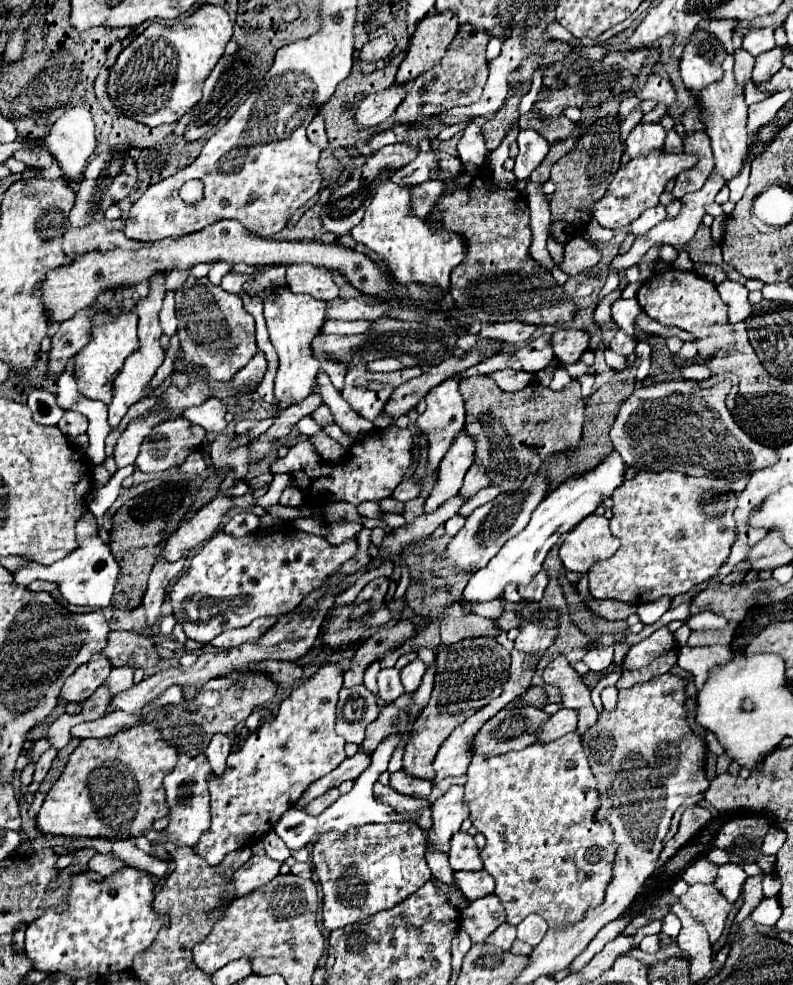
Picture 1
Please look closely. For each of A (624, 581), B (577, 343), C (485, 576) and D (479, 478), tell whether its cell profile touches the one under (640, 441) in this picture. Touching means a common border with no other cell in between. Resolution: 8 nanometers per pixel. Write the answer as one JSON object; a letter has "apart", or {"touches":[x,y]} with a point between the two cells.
{"A":{"touches":[685,474]},"B":"apart","C":{"touches":[621,458]},"D":"apart"}

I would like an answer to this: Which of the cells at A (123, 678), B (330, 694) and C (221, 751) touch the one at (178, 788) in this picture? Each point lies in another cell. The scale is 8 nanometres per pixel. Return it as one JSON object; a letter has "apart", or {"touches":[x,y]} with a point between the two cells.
{"A":"apart","B":{"touches":[209,809]},"C":{"touches":[208,761]}}

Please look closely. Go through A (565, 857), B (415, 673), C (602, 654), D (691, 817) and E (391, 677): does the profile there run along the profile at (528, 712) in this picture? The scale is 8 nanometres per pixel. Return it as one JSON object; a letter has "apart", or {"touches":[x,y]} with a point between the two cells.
{"A":{"touches":[505,752]},"B":"apart","C":"apart","D":"apart","E":"apart"}

